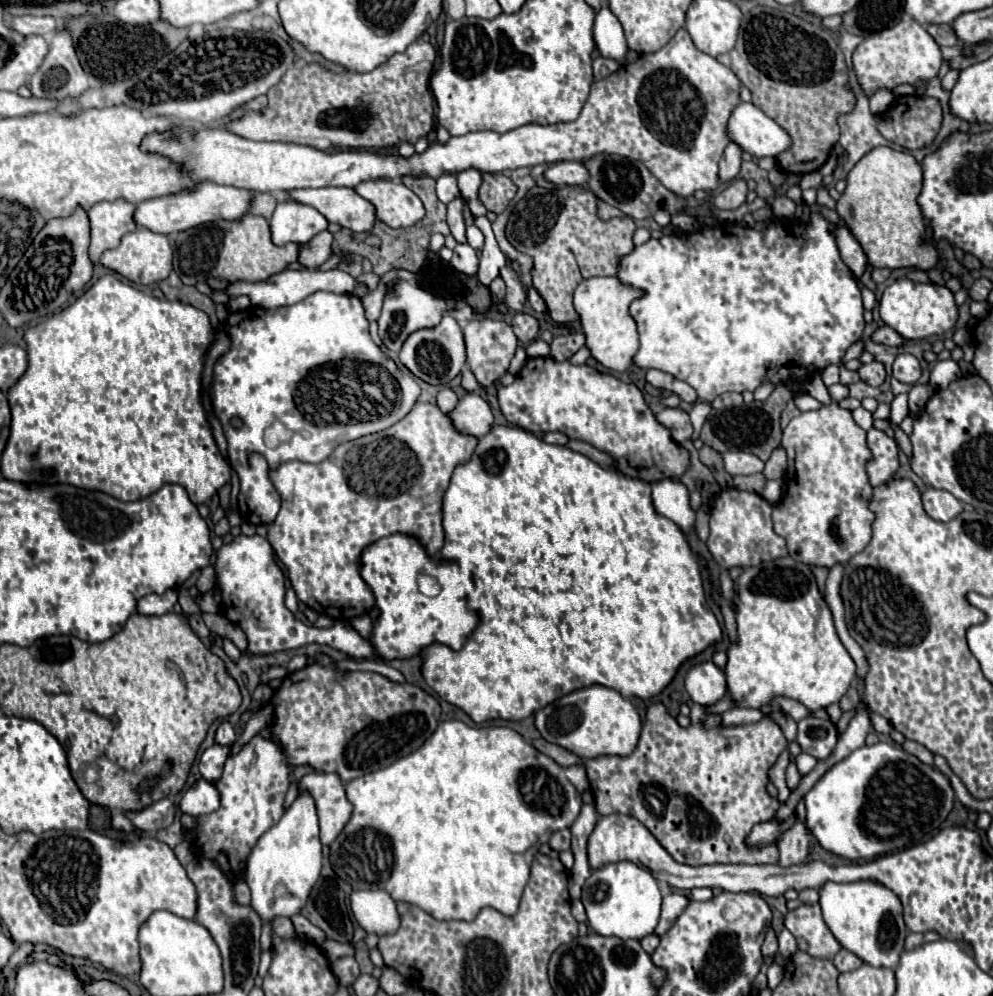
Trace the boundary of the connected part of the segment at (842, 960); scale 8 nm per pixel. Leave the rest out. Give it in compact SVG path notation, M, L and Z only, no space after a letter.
M841 948L841 950L835 954L833 964L835 964L835 968L837 968L839 972L849 972L849 970L859 968L859 966L863 964L863 960L861 960L859 956L855 956L853 952L849 952L849 950Z

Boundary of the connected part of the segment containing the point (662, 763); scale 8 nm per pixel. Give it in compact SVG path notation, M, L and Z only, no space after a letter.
M651 704L639 744L631 756L591 758L585 760L585 768L597 814L607 816L619 812L637 818L679 864L777 864L777 844L751 850L745 844L745 836L749 836L753 824L759 824L761 820L773 820L777 808L781 806L779 800L767 794L767 784L769 768L777 762L785 746L787 740L773 718L763 718L755 724L725 726L719 714L707 714L705 708L695 704L691 712L691 726L681 728L677 720L665 712L663 704Z

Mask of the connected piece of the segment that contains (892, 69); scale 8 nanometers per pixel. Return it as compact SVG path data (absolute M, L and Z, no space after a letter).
M901 20L893 28L883 28L866 34L864 40L853 52L853 72L861 90L871 98L877 90L895 90L899 84L915 84L919 80L931 80L937 76L943 64L941 50L925 28L915 20Z

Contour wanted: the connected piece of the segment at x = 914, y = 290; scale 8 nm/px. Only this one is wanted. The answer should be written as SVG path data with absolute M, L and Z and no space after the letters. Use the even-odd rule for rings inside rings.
M907 278L897 280L891 286L887 286L879 302L879 312L881 312L881 320L907 340L941 336L953 330L955 322L959 320L959 310L957 310L953 292L947 286L921 284L921 282L913 282Z

